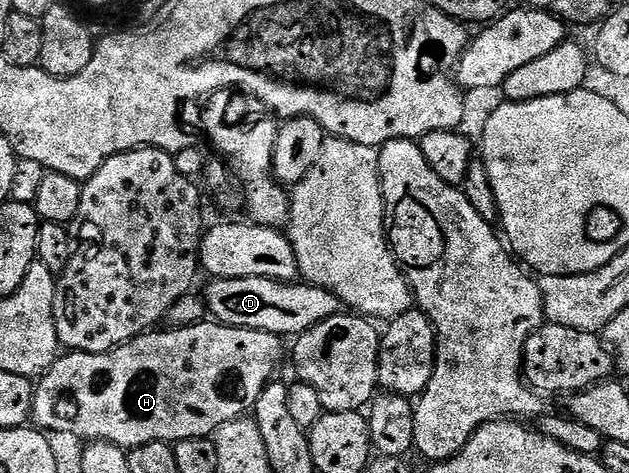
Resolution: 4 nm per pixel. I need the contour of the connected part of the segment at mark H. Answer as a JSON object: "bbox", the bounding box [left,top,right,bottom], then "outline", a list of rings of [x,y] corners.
{"bbox":[31,319,284,451],"outline":[[[204,319],[195,325],[167,327],[164,333],[159,332],[142,333],[141,336],[126,341],[124,345],[118,345],[117,348],[109,350],[108,353],[64,352],[59,360],[53,363],[51,370],[38,378],[35,385],[35,399],[31,408],[31,421],[40,430],[47,433],[69,431],[70,434],[81,437],[84,442],[108,441],[114,445],[120,445],[121,448],[128,451],[154,441],[174,443],[185,439],[193,439],[194,437],[211,437],[225,423],[240,420],[244,415],[250,414],[254,410],[257,399],[261,399],[261,391],[265,391],[265,387],[269,382],[276,380],[278,373],[275,372],[278,371],[279,364],[283,361],[284,338],[277,333],[242,329],[232,325],[220,325],[214,319]]]}

